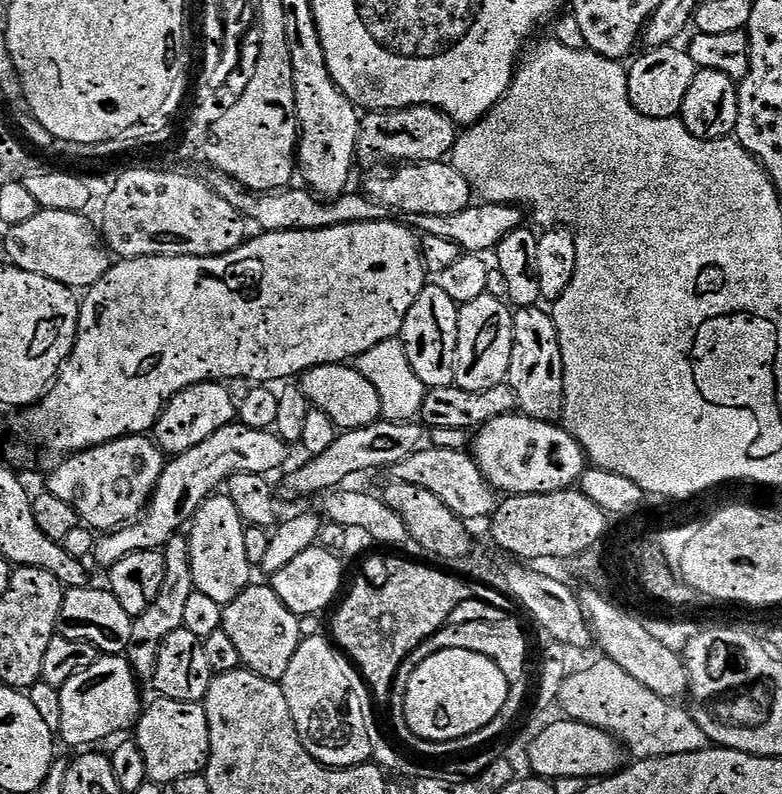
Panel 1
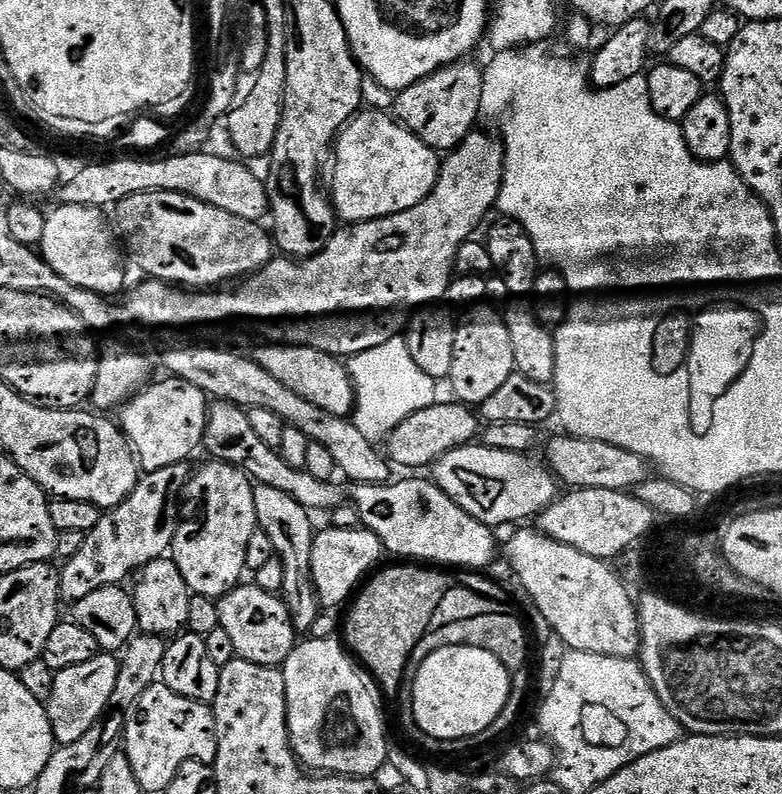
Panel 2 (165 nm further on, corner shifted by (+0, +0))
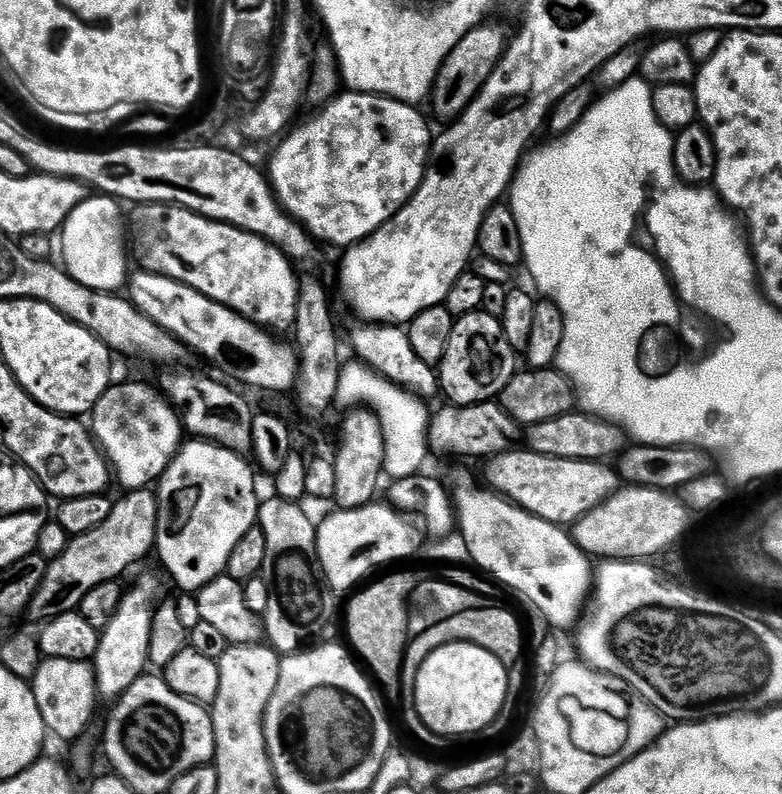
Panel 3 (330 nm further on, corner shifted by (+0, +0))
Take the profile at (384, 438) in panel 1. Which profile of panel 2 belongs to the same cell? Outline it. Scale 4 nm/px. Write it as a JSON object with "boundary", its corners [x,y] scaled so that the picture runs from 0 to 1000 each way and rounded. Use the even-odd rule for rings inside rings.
{"boundary":[[[559,506],[545,511],[545,516],[535,516],[519,526],[519,531],[509,531],[509,537],[500,544],[494,555],[494,574],[508,591],[512,589],[542,589],[556,584],[565,572],[570,572],[582,564],[590,564],[592,559],[602,559],[610,553],[616,538],[610,520],[600,510],[587,506],[566,509]]]}

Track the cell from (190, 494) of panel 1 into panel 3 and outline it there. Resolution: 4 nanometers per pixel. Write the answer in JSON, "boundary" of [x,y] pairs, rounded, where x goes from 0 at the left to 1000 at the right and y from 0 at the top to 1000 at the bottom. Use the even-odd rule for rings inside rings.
{"boundary":[[[179,615],[175,620],[164,620],[155,630],[147,631],[141,652],[125,662],[125,668],[91,676],[82,696],[63,709],[59,728],[33,767],[35,775],[41,775],[50,783],[60,783],[86,771],[98,770],[105,753],[110,753],[120,738],[153,730],[162,715],[171,714],[188,695],[198,691],[203,636],[198,618]]]}

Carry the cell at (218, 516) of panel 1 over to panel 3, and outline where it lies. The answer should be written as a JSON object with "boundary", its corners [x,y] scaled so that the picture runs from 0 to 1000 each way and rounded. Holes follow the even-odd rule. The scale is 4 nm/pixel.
{"boundary":[[[246,552],[225,571],[225,576],[202,606],[199,631],[205,636],[197,695],[198,699],[205,699],[211,718],[220,724],[220,730],[231,741],[231,747],[249,748],[274,728],[288,724],[294,698],[299,698],[299,688],[304,688],[315,668],[329,664],[335,625],[327,621],[329,596],[324,586],[317,586],[312,578],[308,571],[295,569],[281,559]]]}

